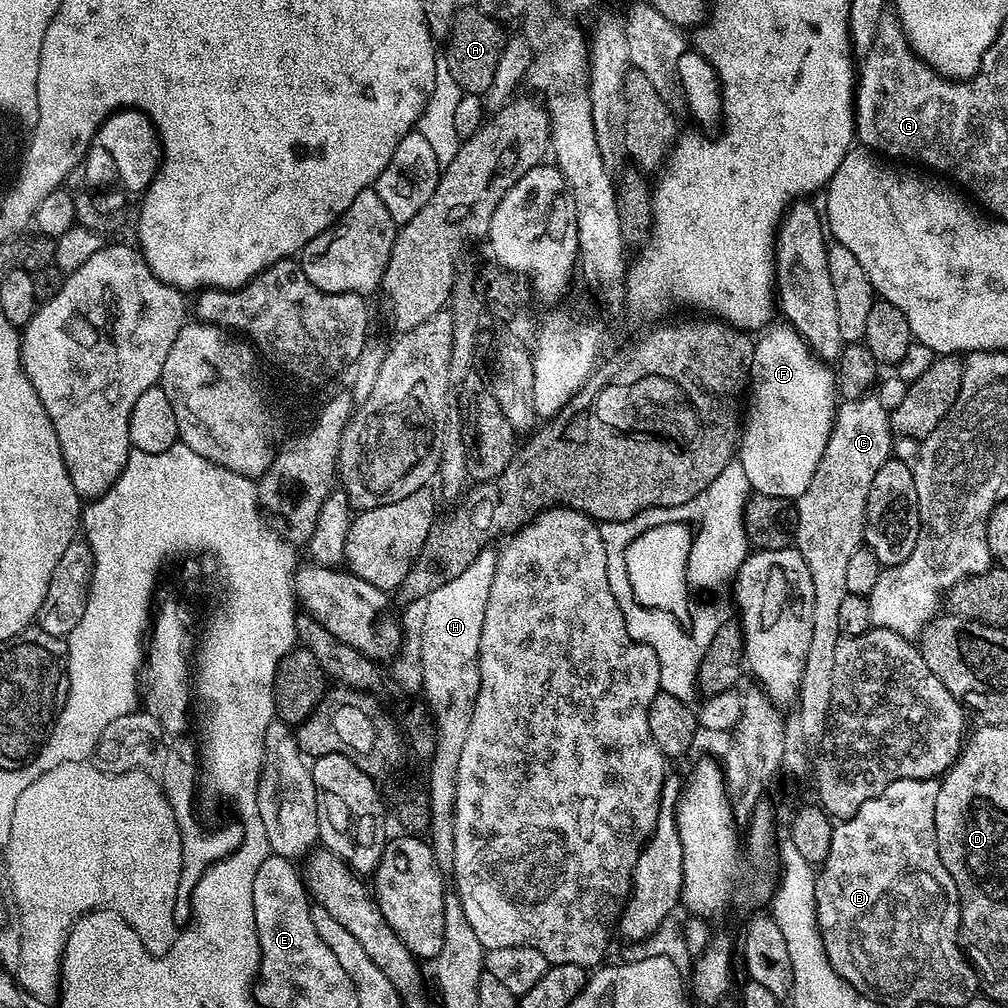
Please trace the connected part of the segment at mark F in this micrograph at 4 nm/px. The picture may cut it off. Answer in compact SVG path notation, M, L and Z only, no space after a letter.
M789 324L769 327L756 340L754 361L751 363L750 397L744 429L738 448L738 460L746 472L749 487L755 493L769 494L795 500L806 492L817 470L818 462L825 454L829 436L833 430L838 407L838 380L835 371L821 360Z

